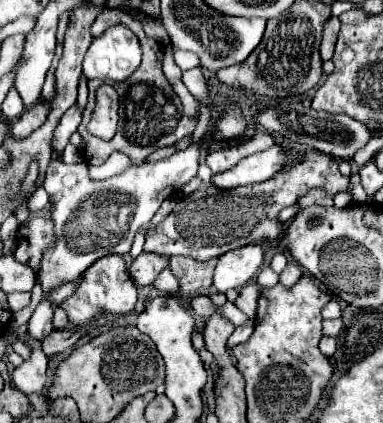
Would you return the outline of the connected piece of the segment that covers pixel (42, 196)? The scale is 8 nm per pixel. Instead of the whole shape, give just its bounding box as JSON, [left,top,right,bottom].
[29,188,49,212]

